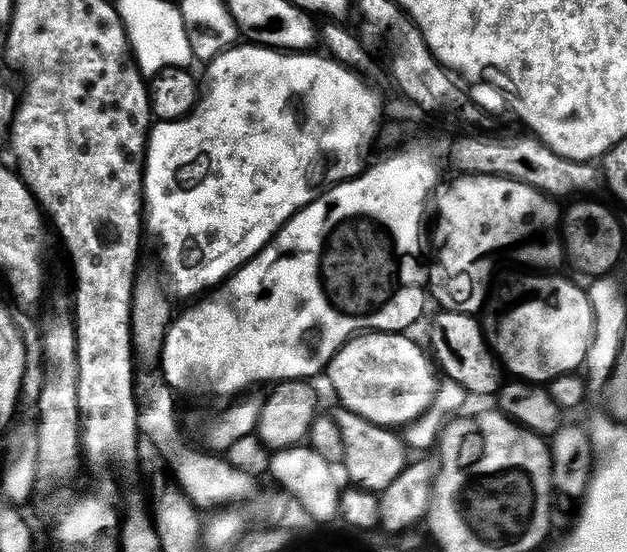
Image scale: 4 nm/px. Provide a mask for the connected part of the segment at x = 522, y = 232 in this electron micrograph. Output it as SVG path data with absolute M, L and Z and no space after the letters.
M461 175L456 178L458 181L453 181L445 190L440 190L437 201L437 245L441 250L437 253L437 266L433 270L428 270L427 273L427 289L435 300L441 304L442 310L448 311L454 315L460 313L477 313L485 305L485 296L489 293L489 284L493 281L493 272L496 271L497 265L501 265L504 261L510 261L513 265L530 265L530 270L533 271L553 271L560 261L563 261L563 217L557 213L558 202L540 193L537 189L527 187L518 181L512 181L506 177L474 177L472 175Z

